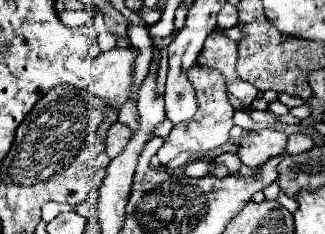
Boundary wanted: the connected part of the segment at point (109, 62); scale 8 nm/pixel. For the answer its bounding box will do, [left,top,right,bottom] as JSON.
[86,45,136,109]

